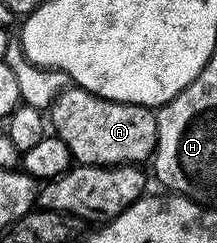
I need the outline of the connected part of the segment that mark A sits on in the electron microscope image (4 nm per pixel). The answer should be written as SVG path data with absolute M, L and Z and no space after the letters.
M70 87L58 94L47 109L47 121L56 137L67 143L78 165L141 165L152 158L157 147L157 119L150 106L103 99L85 89Z

